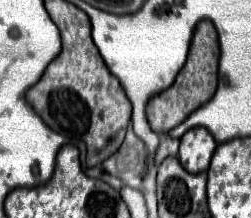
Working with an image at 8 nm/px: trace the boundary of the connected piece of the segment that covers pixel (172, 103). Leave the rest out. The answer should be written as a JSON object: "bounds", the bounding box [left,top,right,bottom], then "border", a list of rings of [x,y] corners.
{"bounds":[146,20,220,132],"border":[[[208,20],[198,22],[184,68],[178,72],[174,84],[164,92],[152,96],[146,106],[146,118],[154,132],[170,132],[174,126],[186,120],[198,106],[202,106],[214,96],[216,84],[218,84],[218,56],[220,56],[220,50],[218,50],[218,36],[216,36],[214,24]]]}

